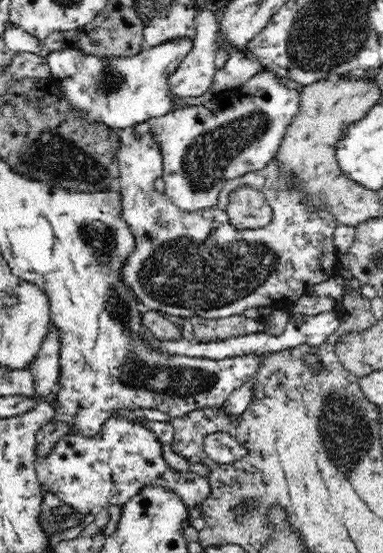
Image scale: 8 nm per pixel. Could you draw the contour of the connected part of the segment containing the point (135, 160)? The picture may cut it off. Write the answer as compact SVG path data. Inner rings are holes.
M145 133L141 139L133 139L119 149L120 177L118 191L122 199L122 219L129 223L135 237L135 251L126 259L122 275L130 291L137 295L143 305L163 315L192 318L221 319L241 315L251 307L271 307L275 310L290 310L294 303L309 293L310 289L340 271L341 255L335 248L333 232L338 226L329 210L307 210L299 191L291 190L280 178L280 167L273 158L261 171L251 171L225 185L218 193L218 205L213 209L187 212L169 200L168 195L157 192L153 183L162 177L162 145L155 133ZM242 187L261 191L272 207L271 221L260 228L237 228L230 222L228 195Z

